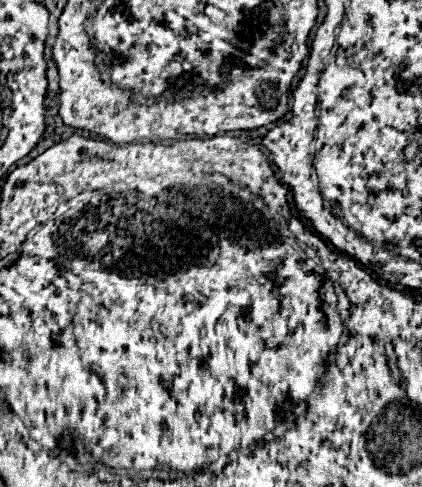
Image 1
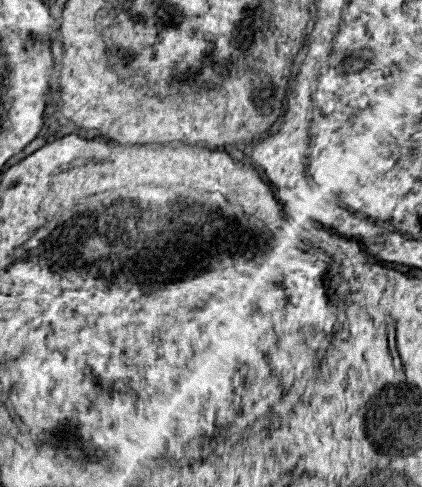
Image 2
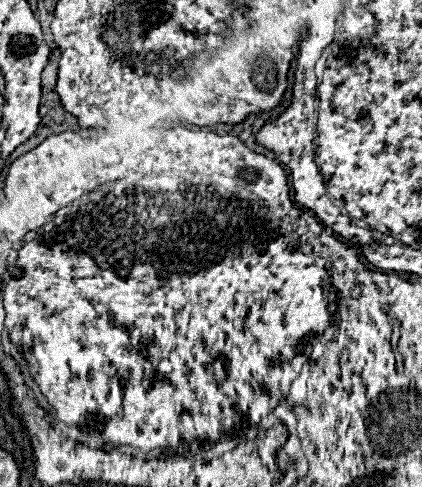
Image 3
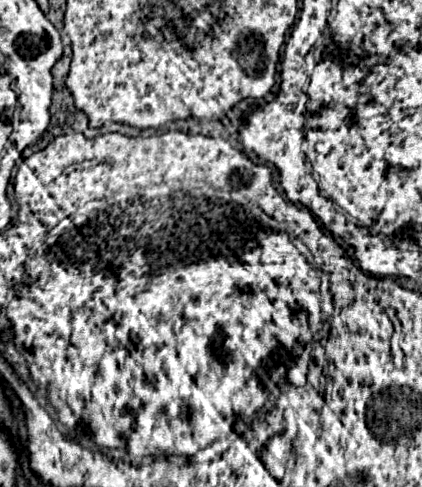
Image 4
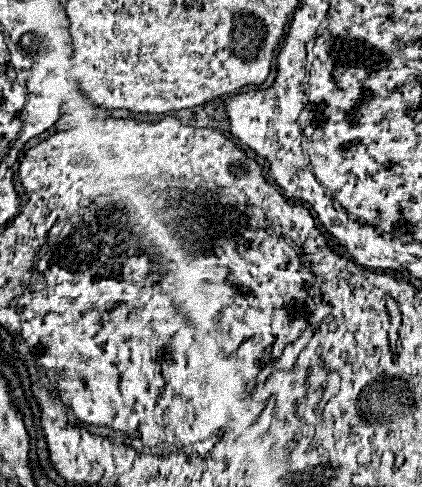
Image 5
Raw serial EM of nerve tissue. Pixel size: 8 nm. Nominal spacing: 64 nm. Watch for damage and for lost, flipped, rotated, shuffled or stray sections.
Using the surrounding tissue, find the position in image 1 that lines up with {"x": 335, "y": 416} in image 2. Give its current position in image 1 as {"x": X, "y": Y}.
{"x": 332, "y": 430}

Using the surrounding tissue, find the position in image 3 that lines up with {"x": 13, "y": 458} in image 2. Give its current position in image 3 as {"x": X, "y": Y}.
{"x": 39, "y": 454}

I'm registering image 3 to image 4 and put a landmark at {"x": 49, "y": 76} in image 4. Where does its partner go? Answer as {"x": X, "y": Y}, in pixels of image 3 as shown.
{"x": 41, "y": 76}

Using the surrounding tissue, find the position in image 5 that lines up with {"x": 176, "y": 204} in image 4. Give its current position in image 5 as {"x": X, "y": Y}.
{"x": 171, "y": 195}

